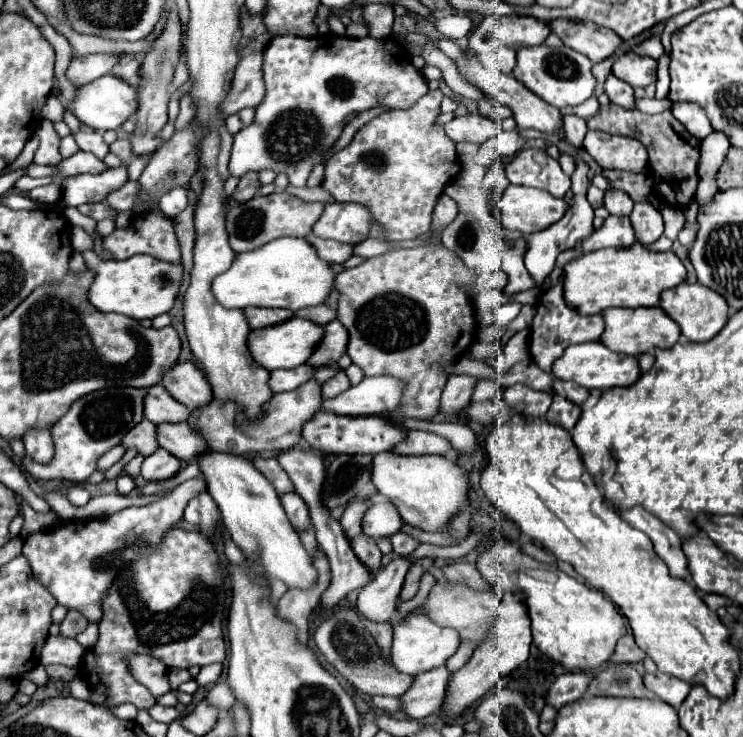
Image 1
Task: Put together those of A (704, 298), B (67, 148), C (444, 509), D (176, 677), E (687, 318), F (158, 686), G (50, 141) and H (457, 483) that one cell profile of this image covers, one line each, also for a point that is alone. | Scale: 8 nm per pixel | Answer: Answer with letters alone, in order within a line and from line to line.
A E
B
C H
D
F
G

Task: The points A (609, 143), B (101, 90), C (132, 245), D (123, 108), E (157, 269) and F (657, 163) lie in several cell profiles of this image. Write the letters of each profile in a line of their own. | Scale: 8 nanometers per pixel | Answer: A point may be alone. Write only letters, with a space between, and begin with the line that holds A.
A
B D
C
E
F

